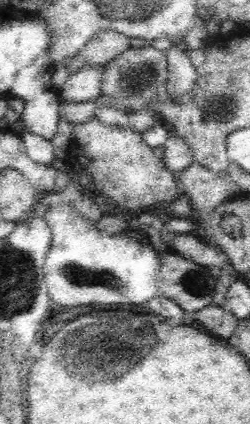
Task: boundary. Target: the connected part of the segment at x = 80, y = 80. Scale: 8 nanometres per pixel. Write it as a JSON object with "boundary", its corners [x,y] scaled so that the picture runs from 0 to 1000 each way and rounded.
{"boundary":[[[352,156],[284,172],[232,217],[240,233],[264,241],[344,243],[392,233],[404,200],[400,165]]]}

